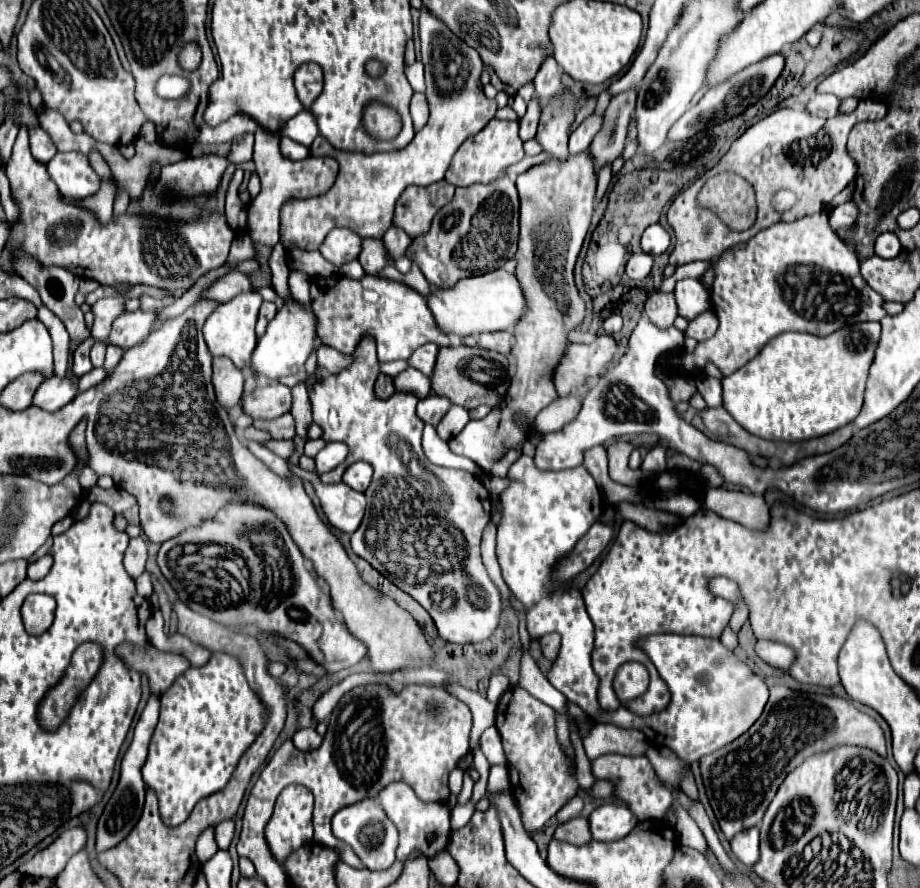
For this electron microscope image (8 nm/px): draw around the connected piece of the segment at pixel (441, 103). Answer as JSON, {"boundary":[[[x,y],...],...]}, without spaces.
{"boundary":[[[421,8],[421,18],[419,18],[419,28],[421,28],[421,54],[423,54],[423,64],[425,64],[425,82],[427,82],[427,100],[429,100],[429,122],[415,134],[415,138],[403,148],[403,150],[393,150],[393,152],[375,152],[375,154],[363,154],[363,152],[343,152],[335,150],[323,136],[317,136],[315,142],[309,146],[311,156],[331,156],[339,162],[339,174],[331,190],[323,196],[317,198],[293,198],[287,200],[281,208],[281,244],[287,246],[289,242],[299,246],[301,250],[317,250],[325,236],[333,228],[349,228],[357,234],[385,234],[391,228],[393,220],[393,208],[399,198],[399,194],[407,186],[429,186],[433,182],[443,180],[453,154],[457,148],[473,134],[477,134],[495,114],[497,104],[495,100],[489,100],[483,94],[483,86],[479,82],[481,72],[483,72],[483,62],[481,56],[475,48],[469,48],[461,38],[457,38],[443,20],[439,20],[431,10]]]}

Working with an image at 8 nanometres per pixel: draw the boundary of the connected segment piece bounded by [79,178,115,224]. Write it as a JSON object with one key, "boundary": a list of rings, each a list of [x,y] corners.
{"boundary":[[[113,178],[103,180],[101,190],[97,192],[97,196],[81,200],[79,206],[89,208],[89,212],[93,212],[97,218],[101,218],[101,224],[107,224],[113,218],[113,188],[115,188]]]}

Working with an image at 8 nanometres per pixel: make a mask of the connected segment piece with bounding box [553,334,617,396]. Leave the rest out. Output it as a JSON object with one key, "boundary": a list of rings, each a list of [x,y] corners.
{"boundary":[[[609,334],[597,336],[591,344],[569,344],[553,372],[553,384],[557,392],[567,396],[577,386],[585,388],[583,378],[601,374],[601,370],[611,364],[615,350],[617,344]]]}

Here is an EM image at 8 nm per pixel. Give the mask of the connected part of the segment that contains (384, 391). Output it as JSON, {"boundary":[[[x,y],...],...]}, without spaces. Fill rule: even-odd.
{"boundary":[[[379,374],[377,382],[374,386],[375,395],[381,400],[387,400],[389,396],[395,394],[395,388],[393,388],[393,378],[391,376],[385,376],[385,374]]]}

